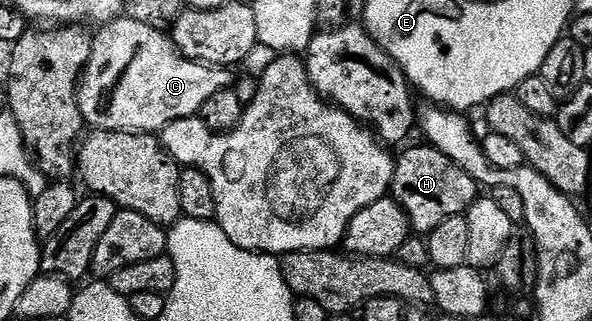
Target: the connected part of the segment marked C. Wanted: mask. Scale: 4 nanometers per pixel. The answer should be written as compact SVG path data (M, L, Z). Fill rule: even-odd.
M119 16L113 22L105 23L99 34L93 35L94 47L82 80L78 83L78 103L82 121L94 130L111 130L129 134L154 134L160 132L169 122L181 118L193 118L216 92L232 86L231 71L221 66L207 66L205 62L194 62L185 58L163 31L148 24Z

